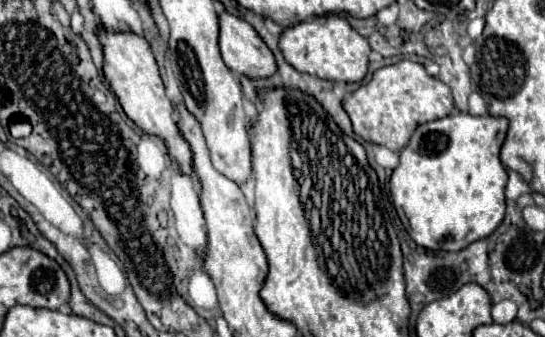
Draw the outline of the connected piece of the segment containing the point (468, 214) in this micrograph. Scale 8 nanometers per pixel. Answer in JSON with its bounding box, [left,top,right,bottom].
[389,113,509,251]

